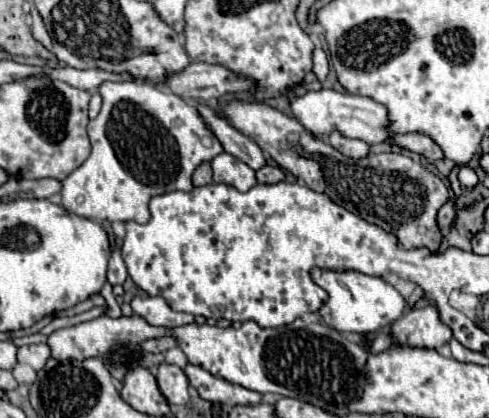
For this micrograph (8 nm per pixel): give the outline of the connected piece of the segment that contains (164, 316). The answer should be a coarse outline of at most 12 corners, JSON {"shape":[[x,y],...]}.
{"shape":[[162,297],[132,299],[134,315],[154,327],[182,327],[183,312],[170,309]]}

